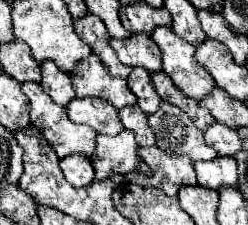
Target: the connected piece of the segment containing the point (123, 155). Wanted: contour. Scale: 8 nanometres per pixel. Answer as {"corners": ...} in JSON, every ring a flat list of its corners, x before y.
{"corners":[[123,129,119,135,97,135,95,155,91,155,95,179,107,179,115,173,127,175,131,171,149,171,137,155,137,141,131,131]]}

